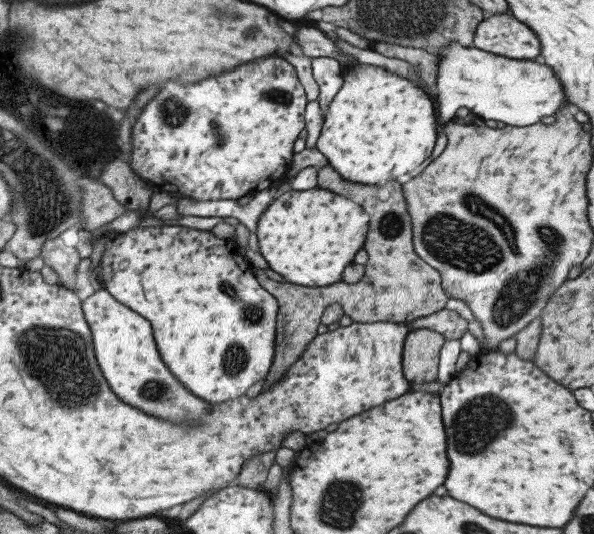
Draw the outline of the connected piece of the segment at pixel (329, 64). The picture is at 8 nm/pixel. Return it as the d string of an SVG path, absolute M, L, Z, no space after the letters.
M318 57L312 60L312 72L319 85L319 105L322 116L325 116L326 109L330 101L343 85L343 75L345 69L332 57Z

